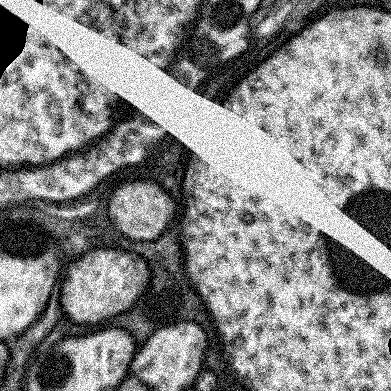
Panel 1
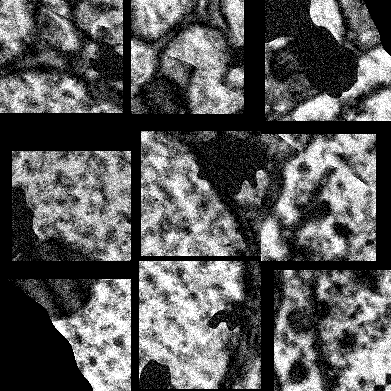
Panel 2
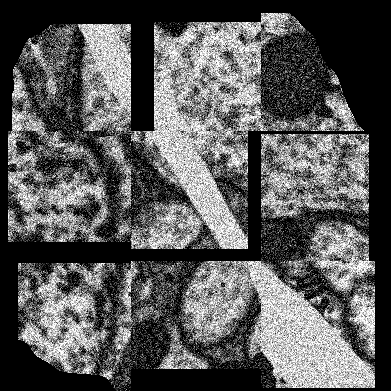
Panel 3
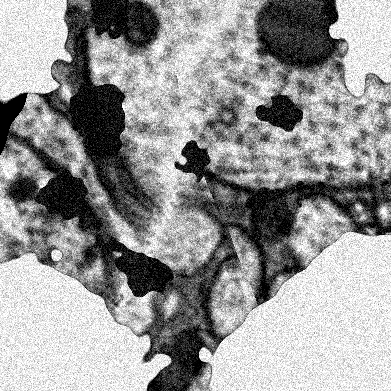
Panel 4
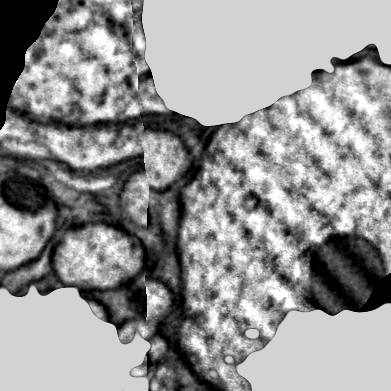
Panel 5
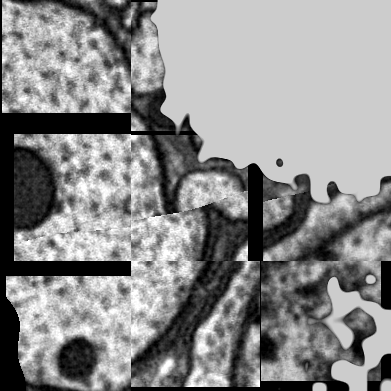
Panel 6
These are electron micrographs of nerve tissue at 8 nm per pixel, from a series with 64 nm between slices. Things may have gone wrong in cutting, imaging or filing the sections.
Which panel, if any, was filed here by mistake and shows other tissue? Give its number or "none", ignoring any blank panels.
none

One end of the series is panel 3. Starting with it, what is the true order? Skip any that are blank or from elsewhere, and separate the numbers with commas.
3, 4, 6, 2, 1, 5

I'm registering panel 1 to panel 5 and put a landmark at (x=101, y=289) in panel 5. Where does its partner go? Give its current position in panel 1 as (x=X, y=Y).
(x=118, y=314)

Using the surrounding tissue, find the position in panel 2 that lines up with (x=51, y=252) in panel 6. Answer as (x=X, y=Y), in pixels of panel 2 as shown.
(x=81, y=345)

